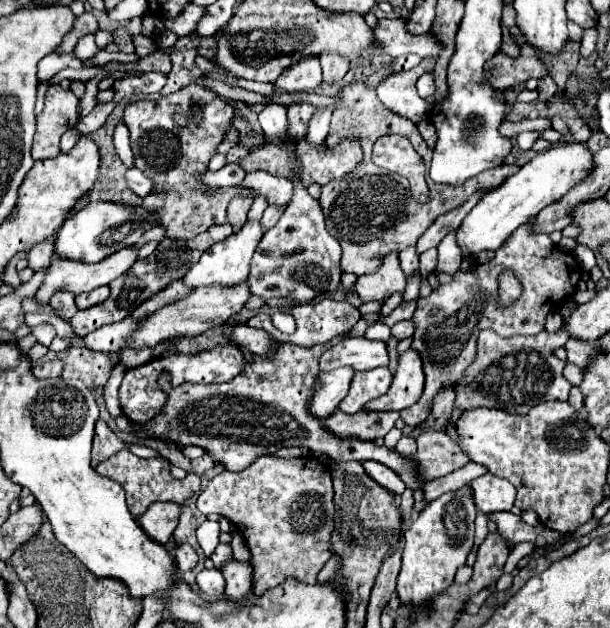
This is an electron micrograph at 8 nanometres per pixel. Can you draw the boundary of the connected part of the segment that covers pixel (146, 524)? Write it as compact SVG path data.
M154 502L138 522L152 540L168 544L178 526L180 514L182 506L176 502Z

